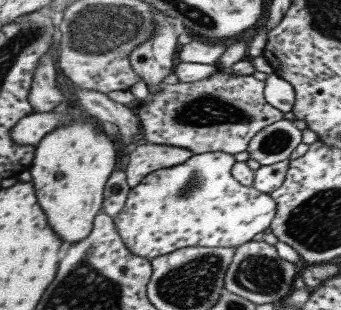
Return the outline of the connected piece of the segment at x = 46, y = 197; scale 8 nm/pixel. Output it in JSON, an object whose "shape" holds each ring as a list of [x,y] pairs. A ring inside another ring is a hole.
{"shape":[[[75,114],[71,122],[47,132],[34,146],[33,152],[27,170],[37,204],[47,218],[47,226],[59,234],[61,242],[75,244],[83,240],[89,234],[94,216],[101,208],[105,182],[114,172],[115,148],[111,140],[95,124],[79,120],[79,114]]]}

